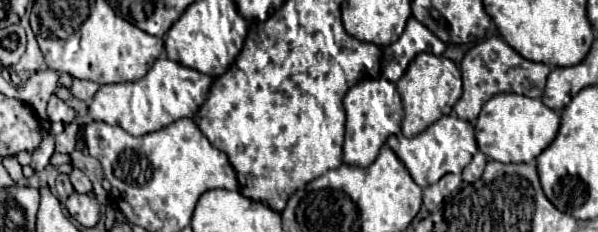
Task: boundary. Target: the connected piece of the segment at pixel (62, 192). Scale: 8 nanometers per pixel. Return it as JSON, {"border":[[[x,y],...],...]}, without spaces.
{"border":[[[60,174],[56,180],[56,193],[61,204],[64,204],[70,193],[74,192],[74,188],[67,174]]]}

